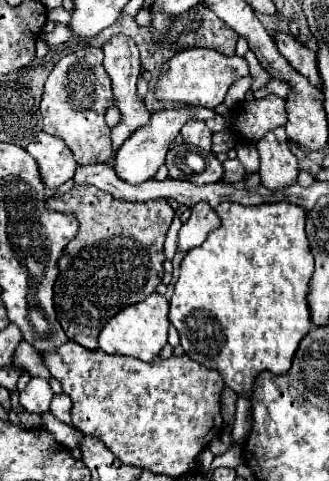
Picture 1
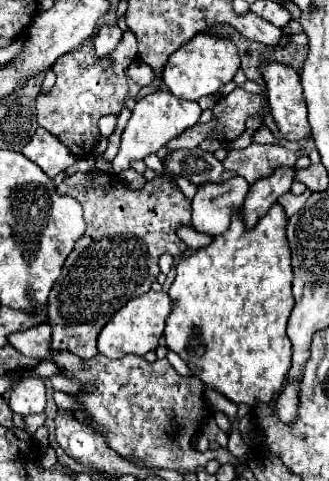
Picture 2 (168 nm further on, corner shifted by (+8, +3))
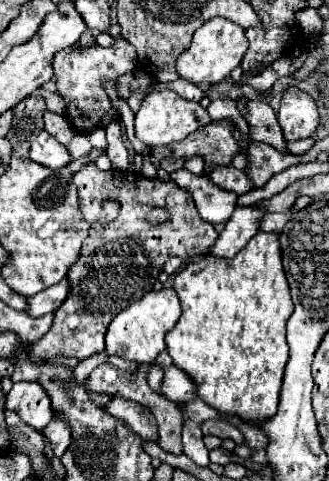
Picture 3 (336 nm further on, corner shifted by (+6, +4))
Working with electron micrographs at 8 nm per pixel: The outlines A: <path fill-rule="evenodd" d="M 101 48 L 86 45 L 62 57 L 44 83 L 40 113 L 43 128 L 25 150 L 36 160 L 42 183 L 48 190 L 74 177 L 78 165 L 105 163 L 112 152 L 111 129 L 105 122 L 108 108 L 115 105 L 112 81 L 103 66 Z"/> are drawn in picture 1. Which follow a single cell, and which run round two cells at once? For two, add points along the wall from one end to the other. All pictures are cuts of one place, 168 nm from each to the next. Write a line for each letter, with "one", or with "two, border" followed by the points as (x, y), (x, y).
A: two, border (43, 132), (46, 131), (59, 137), (79, 164)

